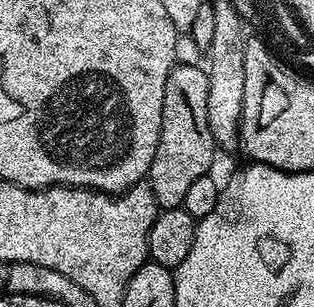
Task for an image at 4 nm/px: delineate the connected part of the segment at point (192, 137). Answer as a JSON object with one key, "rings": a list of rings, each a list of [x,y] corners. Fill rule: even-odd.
{"rings":[[[178,63],[167,78],[167,90],[163,94],[163,122],[161,123],[161,141],[155,150],[155,158],[149,167],[147,182],[155,194],[162,209],[180,208],[187,198],[187,190],[195,178],[206,175],[213,164],[213,155],[219,152],[207,122],[207,94],[209,93],[209,74],[204,67],[196,68],[193,64]]]}

